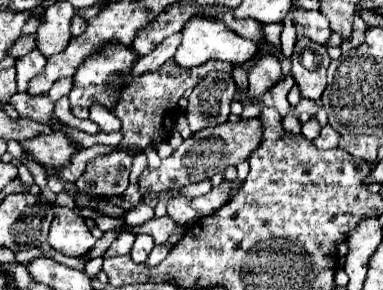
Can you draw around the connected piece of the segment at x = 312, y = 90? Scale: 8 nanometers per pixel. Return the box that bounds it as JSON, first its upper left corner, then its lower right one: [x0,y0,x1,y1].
[292,40,330,100]

